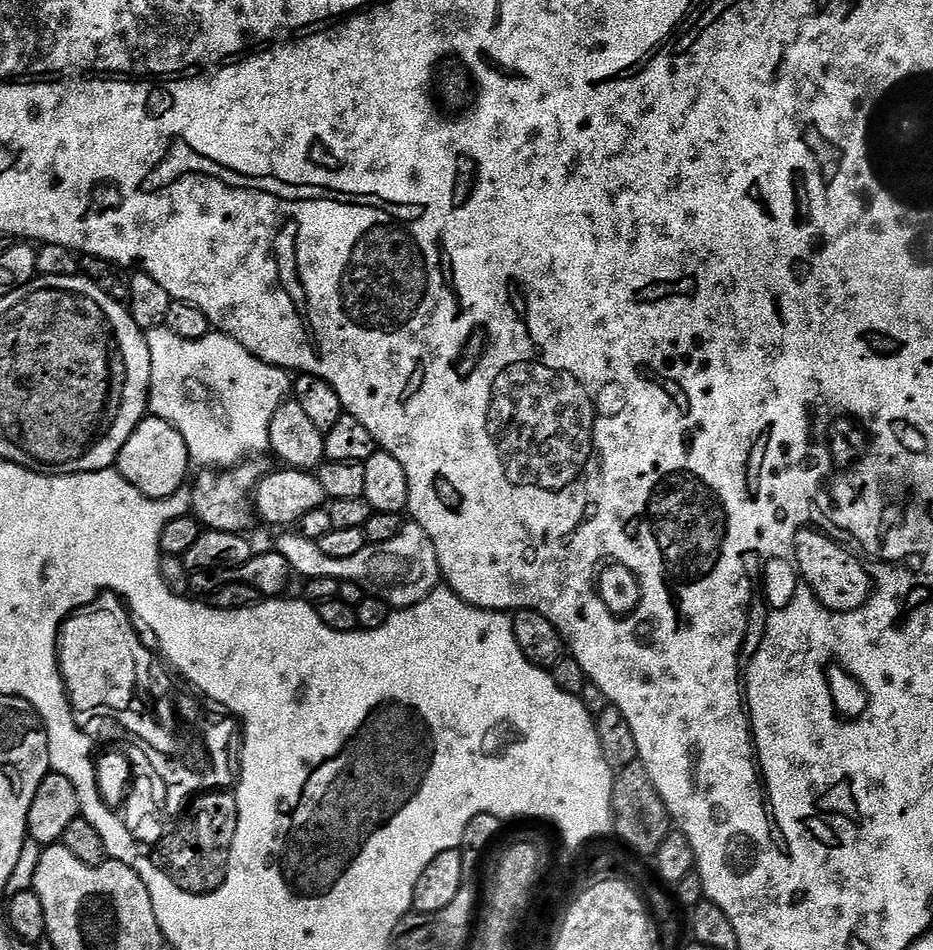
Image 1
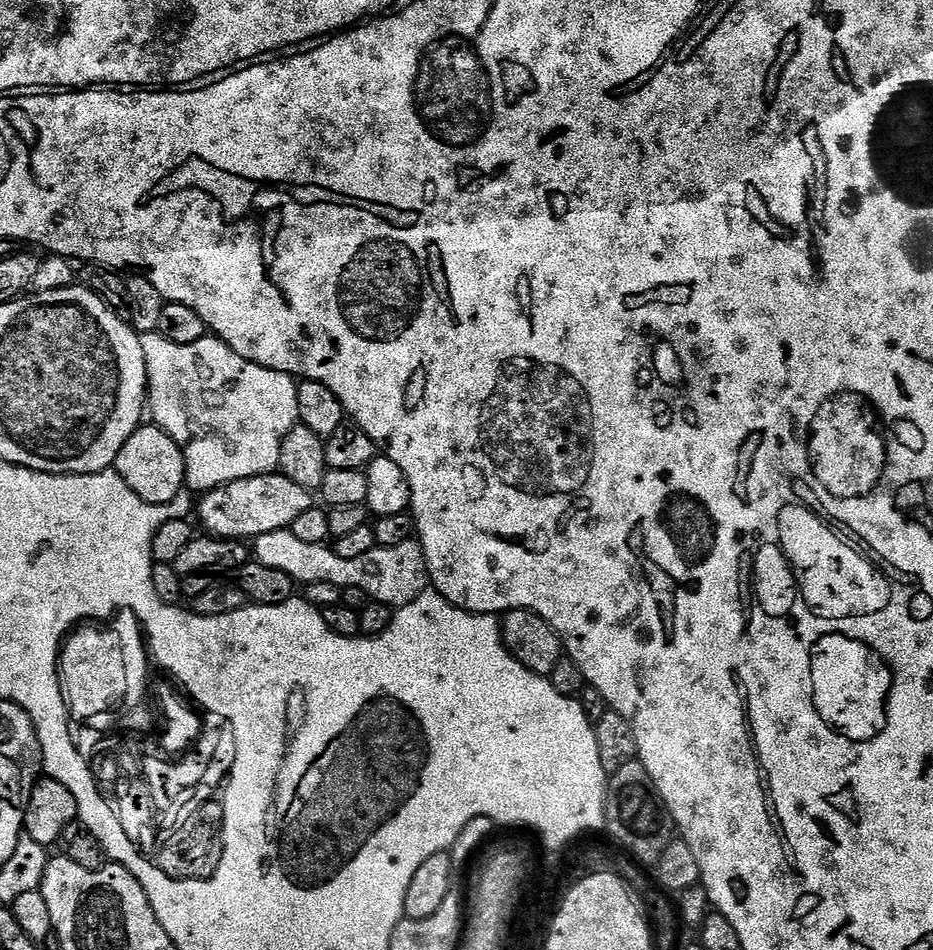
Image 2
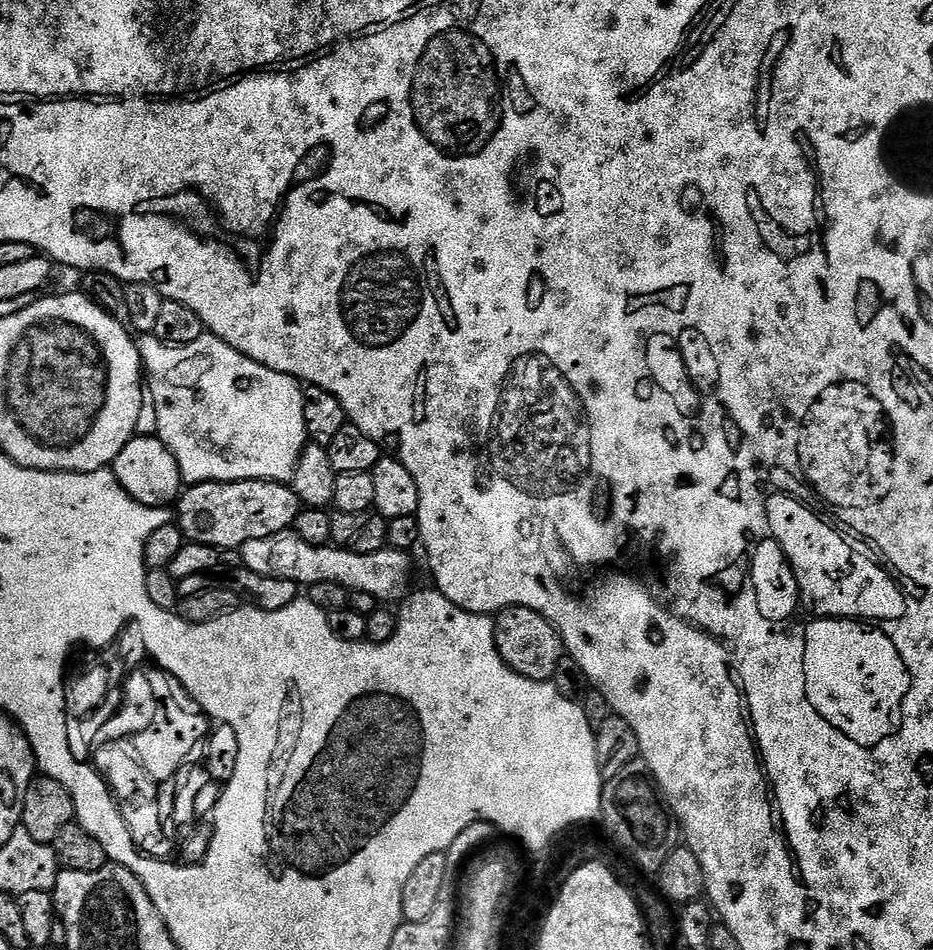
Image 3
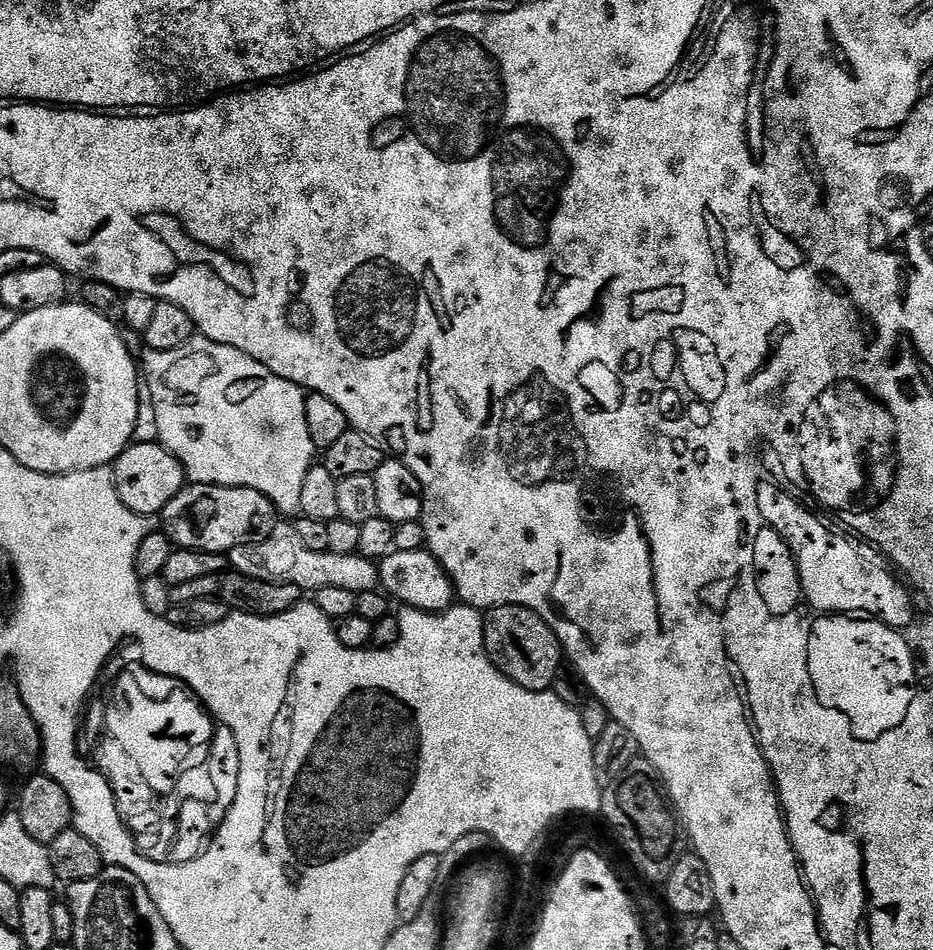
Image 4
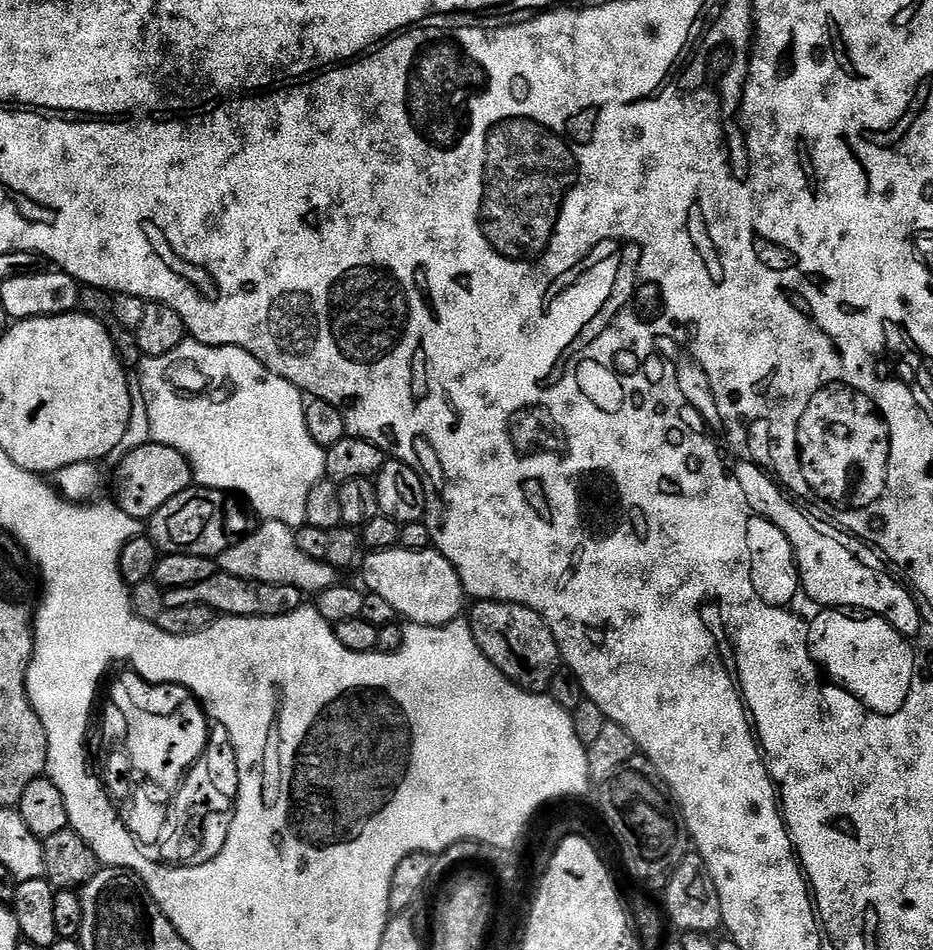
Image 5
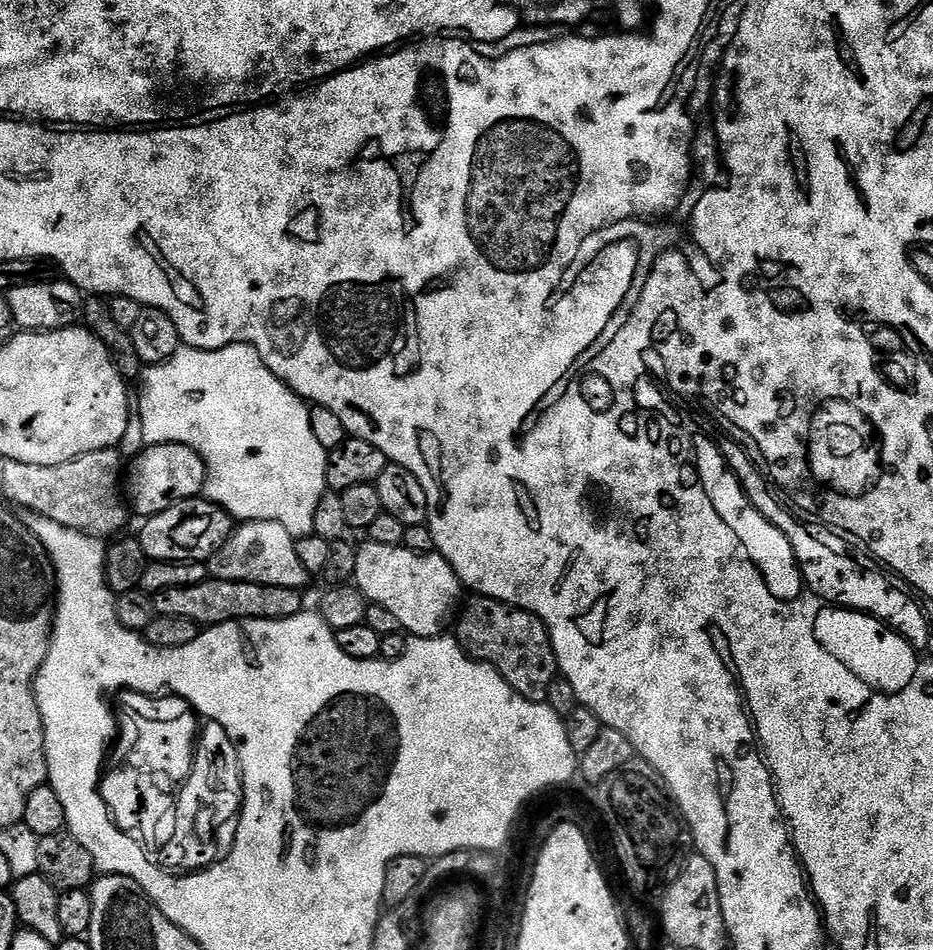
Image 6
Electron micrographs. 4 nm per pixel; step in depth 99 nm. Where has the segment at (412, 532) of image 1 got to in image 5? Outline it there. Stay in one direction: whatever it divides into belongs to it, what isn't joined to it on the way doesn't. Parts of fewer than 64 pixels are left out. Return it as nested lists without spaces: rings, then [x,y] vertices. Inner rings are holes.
[[[267,519],[260,525],[261,528],[253,527],[247,536],[229,543],[228,549],[218,557],[219,571],[254,582],[294,586],[301,594],[330,590],[330,586],[338,582],[338,569],[324,560],[309,558],[302,554],[302,550],[298,550],[296,534],[290,525]]]

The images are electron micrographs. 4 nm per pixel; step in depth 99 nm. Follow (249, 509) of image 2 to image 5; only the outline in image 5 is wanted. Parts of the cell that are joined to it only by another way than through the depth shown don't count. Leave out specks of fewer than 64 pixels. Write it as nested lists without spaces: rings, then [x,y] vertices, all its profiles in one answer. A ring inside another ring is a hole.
[[[193,486],[186,489],[178,498],[170,498],[152,516],[150,535],[161,553],[198,554],[218,558],[228,549],[228,524],[232,527],[233,537],[247,536],[250,524],[236,508],[228,508],[229,497],[218,489]]]

